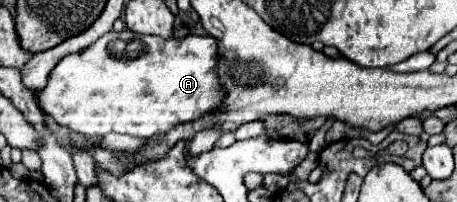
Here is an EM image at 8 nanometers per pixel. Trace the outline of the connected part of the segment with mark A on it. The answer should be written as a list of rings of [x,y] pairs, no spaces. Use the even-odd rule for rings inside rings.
[[[126,29],[120,33],[110,31],[84,51],[66,55],[50,73],[46,89],[40,91],[38,105],[58,123],[68,125],[72,131],[92,139],[104,137],[110,131],[132,137],[154,137],[212,113],[224,101],[224,97],[226,91],[218,79],[218,41],[214,37],[186,35],[182,39],[162,39],[158,35],[138,35]],[[130,41],[140,41],[142,45],[142,53],[134,59],[130,59],[126,53],[126,45]]]

